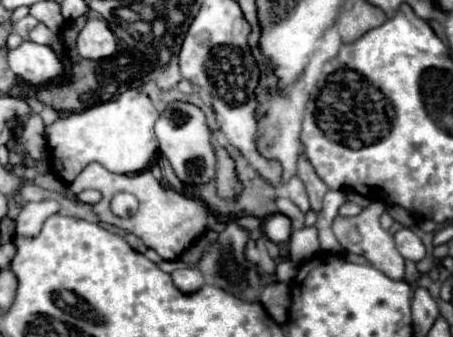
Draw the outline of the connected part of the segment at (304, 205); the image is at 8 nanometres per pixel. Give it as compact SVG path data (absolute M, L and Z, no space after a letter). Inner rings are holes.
M294 175L288 181L288 191L290 191L290 199L302 209L302 213L308 213L308 193L306 193L306 187L298 175Z

